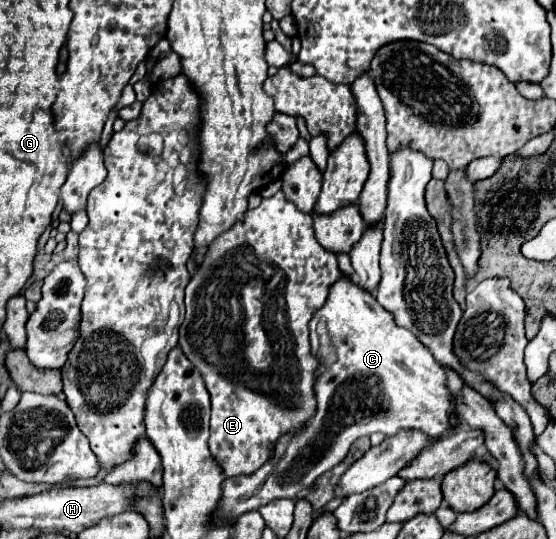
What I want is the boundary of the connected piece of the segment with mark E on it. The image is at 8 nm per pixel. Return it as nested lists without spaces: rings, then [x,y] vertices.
[[[276,192],[272,198],[262,200],[262,204],[254,210],[248,210],[244,216],[244,222],[238,222],[232,230],[224,232],[220,238],[214,240],[214,244],[208,248],[208,254],[204,262],[194,270],[194,276],[190,278],[186,286],[186,320],[180,326],[180,348],[186,354],[186,358],[202,372],[206,388],[212,396],[212,420],[210,420],[210,450],[214,458],[220,462],[222,470],[226,476],[250,476],[254,474],[260,466],[264,466],[274,452],[274,446],[280,436],[286,434],[298,434],[308,420],[316,414],[316,368],[318,368],[318,358],[312,356],[310,350],[310,338],[308,338],[308,322],[312,320],[312,314],[324,306],[328,298],[330,286],[340,280],[340,270],[338,270],[338,258],[324,250],[316,236],[314,236],[314,226],[312,226],[312,216],[306,212],[300,212],[286,196],[284,192]]]

